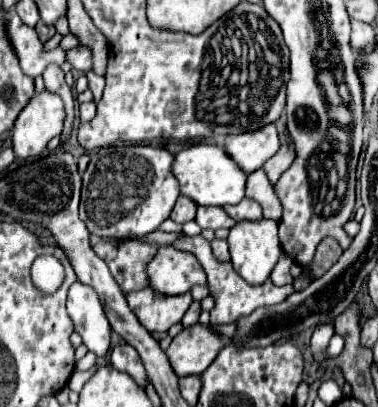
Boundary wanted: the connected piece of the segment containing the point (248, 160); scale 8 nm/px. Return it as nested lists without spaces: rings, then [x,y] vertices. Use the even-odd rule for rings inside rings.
[[[267,124],[259,130],[243,132],[237,136],[227,136],[227,142],[225,142],[227,154],[233,160],[237,160],[237,164],[243,166],[247,174],[255,172],[271,156],[275,156],[279,146],[281,146],[281,140],[275,124]]]

